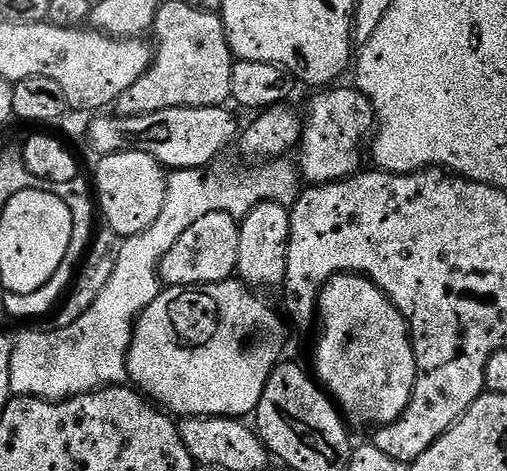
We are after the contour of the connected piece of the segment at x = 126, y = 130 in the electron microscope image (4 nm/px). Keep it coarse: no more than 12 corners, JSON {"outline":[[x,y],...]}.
{"outline":[[230,108],[103,117],[96,154],[141,151],[164,169],[206,169],[241,125]]}

